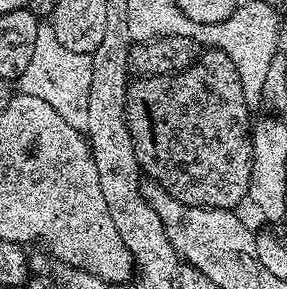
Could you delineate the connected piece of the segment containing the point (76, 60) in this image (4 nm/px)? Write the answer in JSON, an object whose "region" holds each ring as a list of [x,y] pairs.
{"region":[[[40,22],[35,37],[34,55],[30,64],[17,80],[18,90],[46,101],[72,128],[84,132],[88,122],[88,98],[90,94],[93,63],[91,55],[72,52],[64,48],[50,22]]]}

